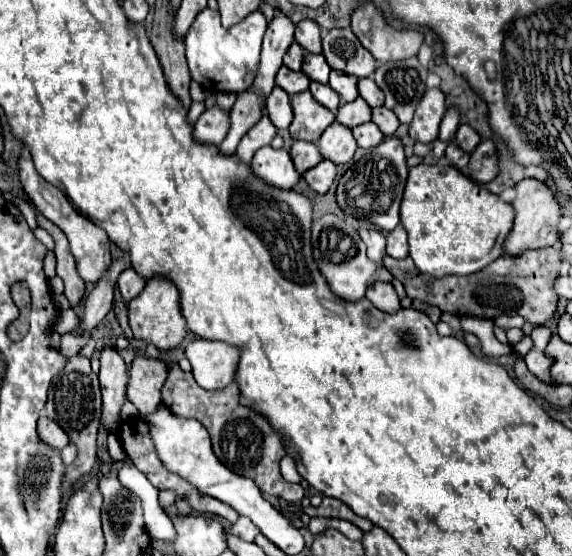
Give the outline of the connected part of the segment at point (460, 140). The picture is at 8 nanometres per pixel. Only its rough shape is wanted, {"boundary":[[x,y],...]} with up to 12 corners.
{"boundary":[[460,125],[456,145],[472,153],[480,135],[470,125]]}

